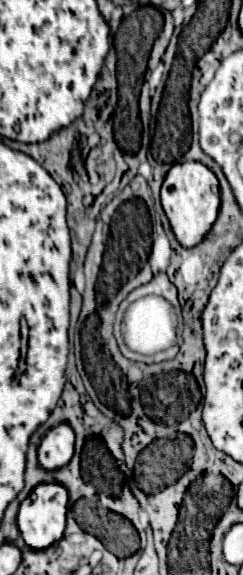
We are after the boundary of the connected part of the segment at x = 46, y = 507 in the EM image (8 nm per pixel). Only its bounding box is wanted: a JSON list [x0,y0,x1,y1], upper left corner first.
[18,483,68,549]

